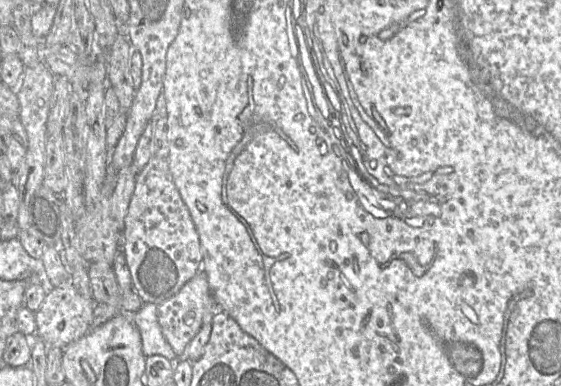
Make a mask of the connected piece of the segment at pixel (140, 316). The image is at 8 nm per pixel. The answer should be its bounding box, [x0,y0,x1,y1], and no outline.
[131,303,178,365]

